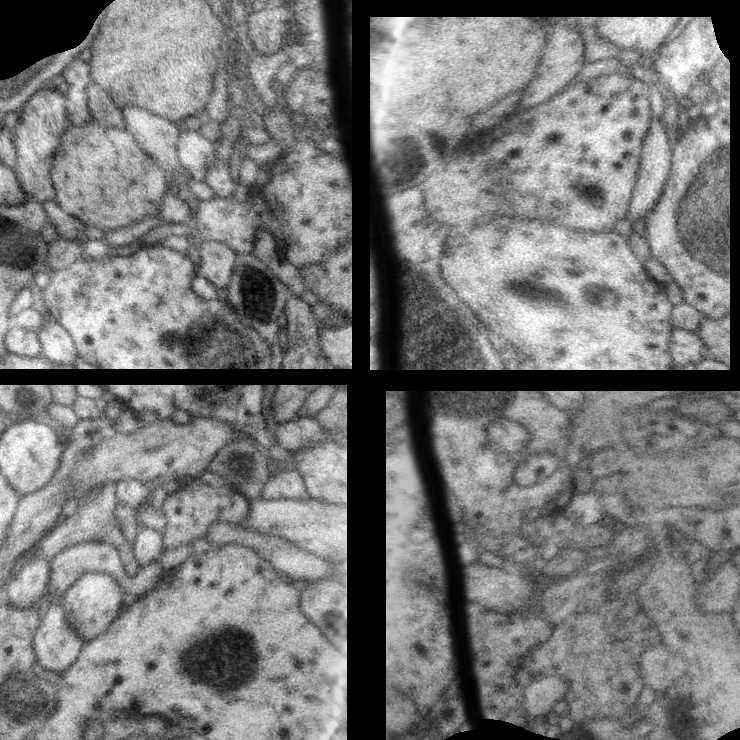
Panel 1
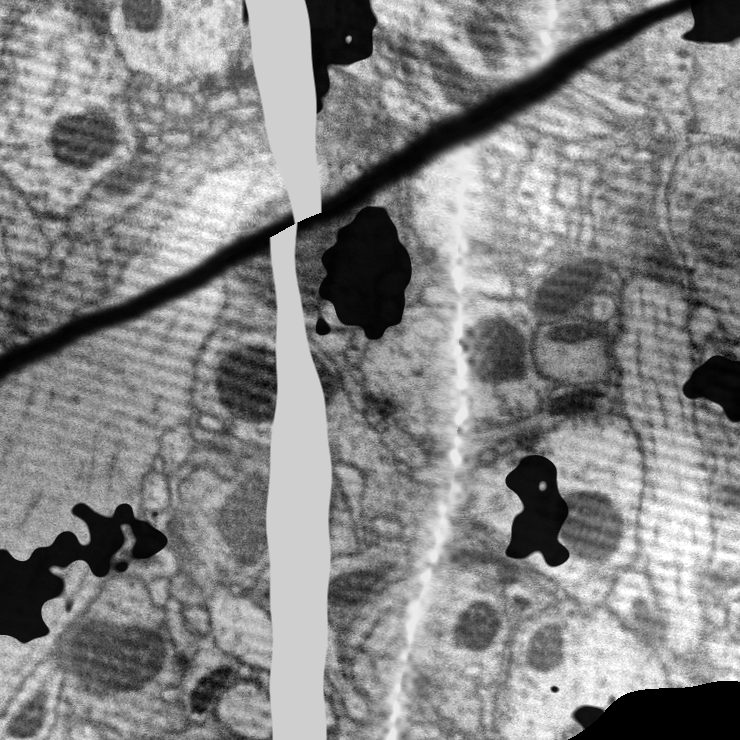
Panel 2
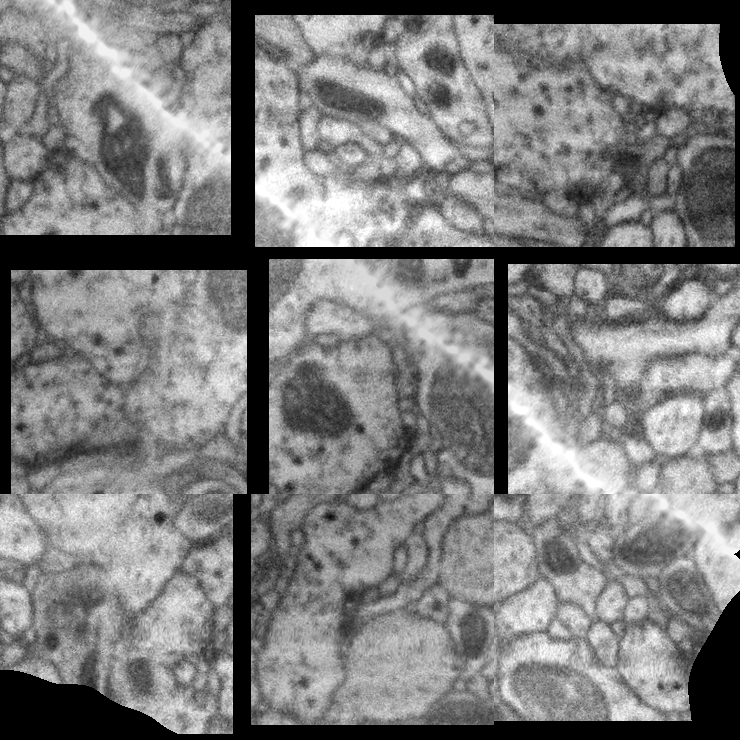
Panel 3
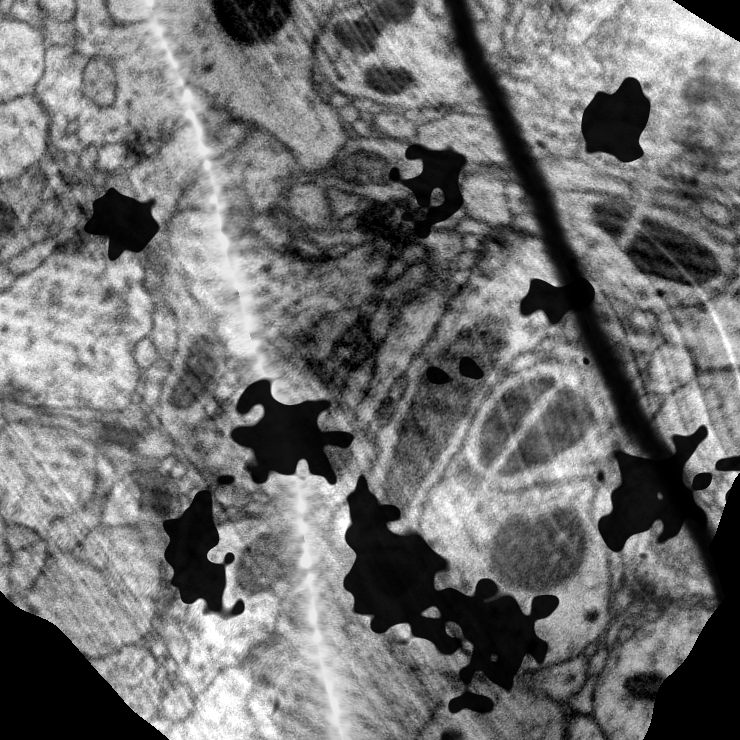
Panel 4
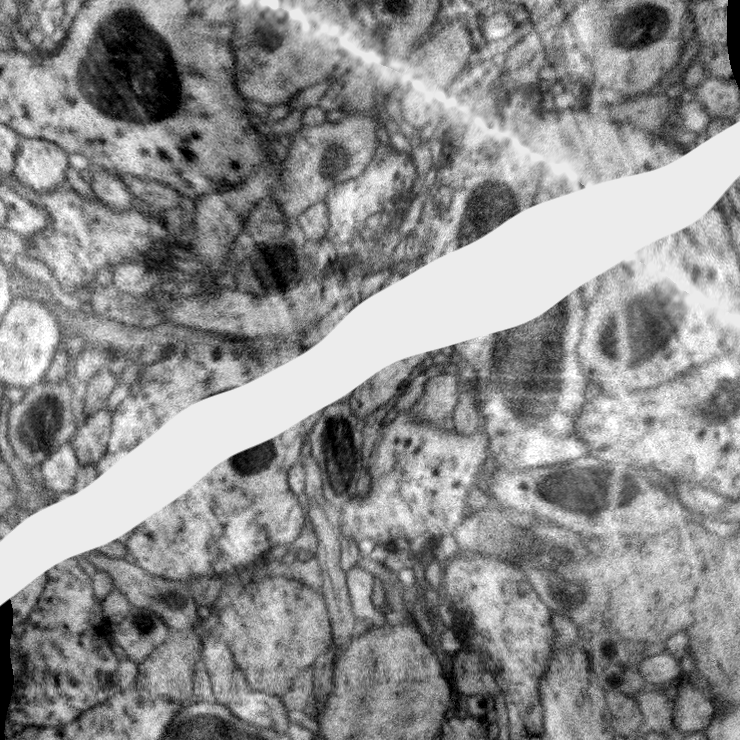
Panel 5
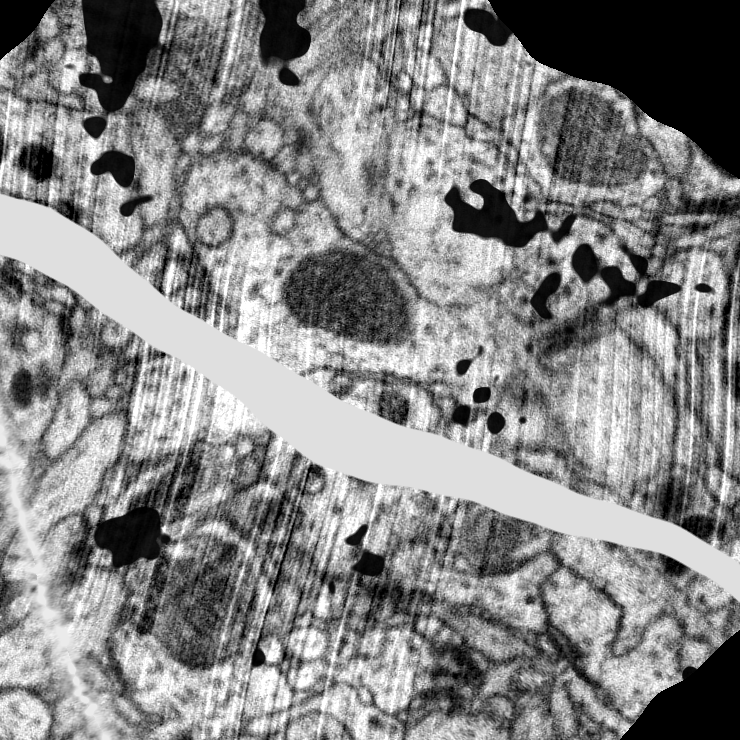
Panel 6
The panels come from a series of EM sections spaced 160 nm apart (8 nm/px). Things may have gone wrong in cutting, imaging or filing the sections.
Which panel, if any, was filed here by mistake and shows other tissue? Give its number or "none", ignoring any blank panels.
2

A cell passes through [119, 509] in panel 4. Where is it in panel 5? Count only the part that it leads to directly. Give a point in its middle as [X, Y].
[360, 585]

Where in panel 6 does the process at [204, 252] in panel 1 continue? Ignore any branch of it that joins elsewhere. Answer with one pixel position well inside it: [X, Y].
[301, 646]

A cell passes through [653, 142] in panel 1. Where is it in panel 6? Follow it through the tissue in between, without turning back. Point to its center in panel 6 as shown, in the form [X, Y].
[639, 241]

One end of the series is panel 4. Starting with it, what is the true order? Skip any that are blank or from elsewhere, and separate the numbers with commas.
4, 5, 1, 6, 3

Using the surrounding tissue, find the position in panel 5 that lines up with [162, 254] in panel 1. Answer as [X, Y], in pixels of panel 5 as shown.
[281, 531]

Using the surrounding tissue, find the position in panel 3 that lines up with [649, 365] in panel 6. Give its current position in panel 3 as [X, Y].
[22, 501]

